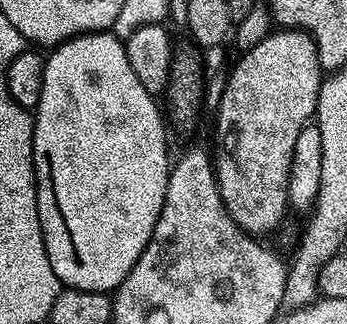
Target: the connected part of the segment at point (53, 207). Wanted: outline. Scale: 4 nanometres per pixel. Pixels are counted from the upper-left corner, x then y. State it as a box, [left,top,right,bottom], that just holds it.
[34,31,172,293]

